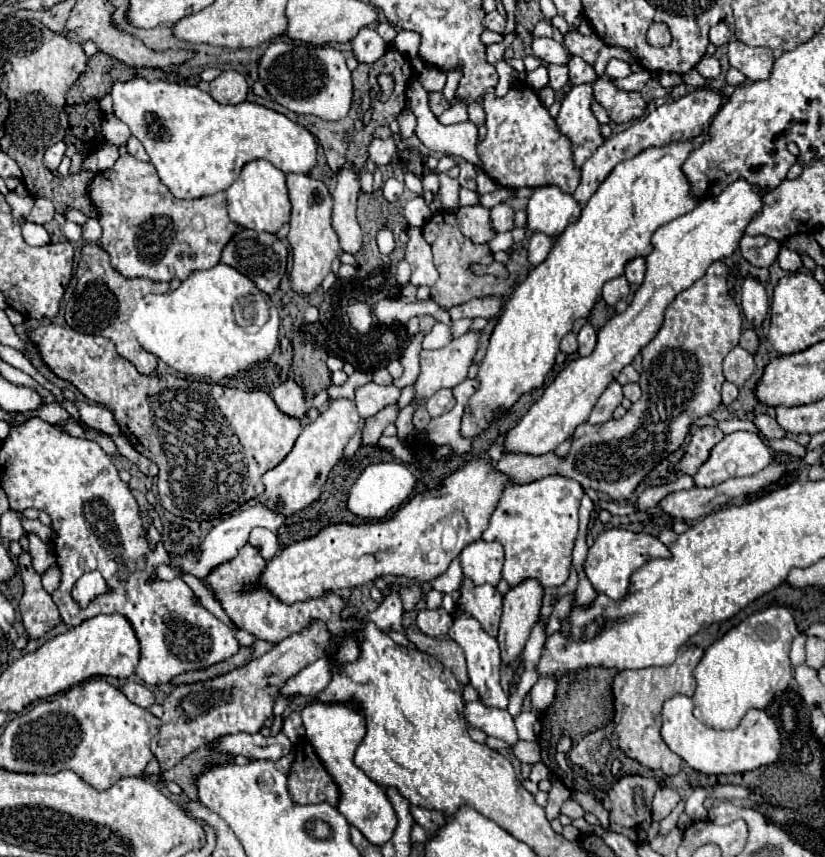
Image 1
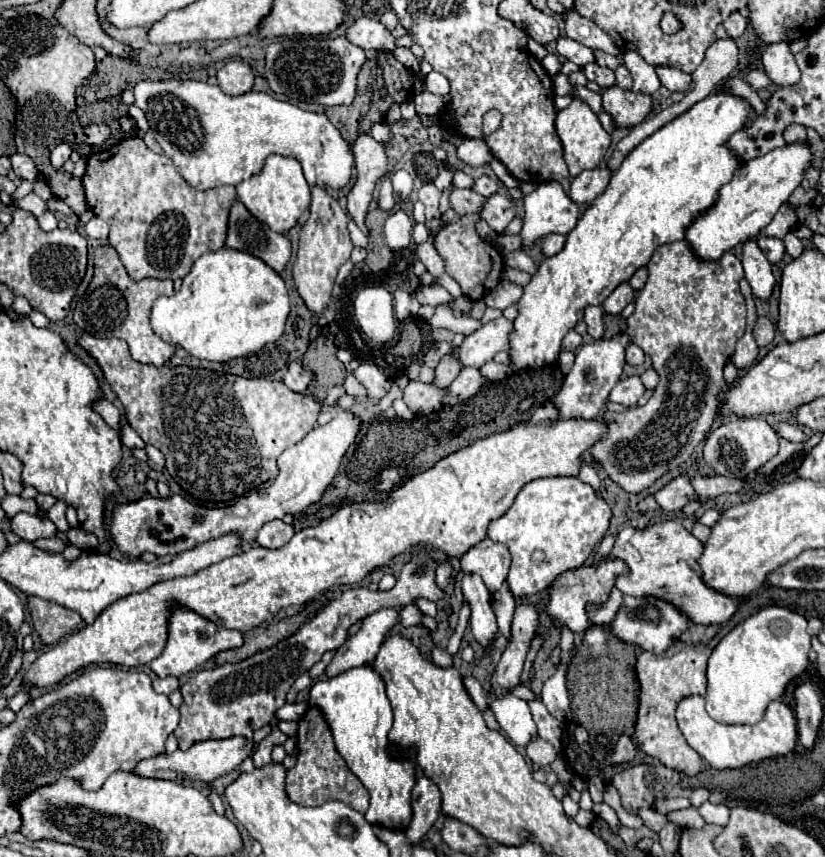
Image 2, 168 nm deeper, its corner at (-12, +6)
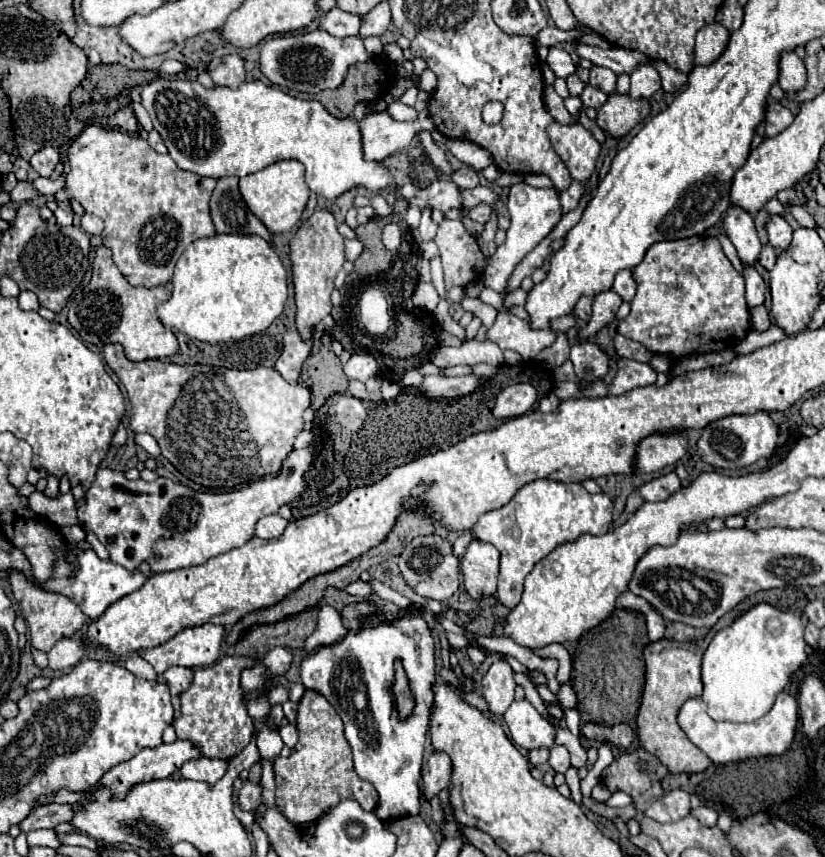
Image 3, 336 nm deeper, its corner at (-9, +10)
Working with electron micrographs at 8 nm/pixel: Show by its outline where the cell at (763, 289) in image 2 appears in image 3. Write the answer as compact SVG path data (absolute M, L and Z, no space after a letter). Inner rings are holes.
M729 206L727 214L723 218L723 228L725 228L725 234L729 236L729 240L733 242L733 246L737 248L741 262L753 266L757 262L757 256L761 250L761 242L759 242L757 230L755 230L753 216L739 206Z

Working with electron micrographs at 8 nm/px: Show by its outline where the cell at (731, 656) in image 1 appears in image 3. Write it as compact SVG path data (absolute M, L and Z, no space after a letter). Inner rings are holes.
M757 604L731 626L719 630L703 654L703 702L713 720L755 722L765 716L789 678L807 662L803 622L793 612Z

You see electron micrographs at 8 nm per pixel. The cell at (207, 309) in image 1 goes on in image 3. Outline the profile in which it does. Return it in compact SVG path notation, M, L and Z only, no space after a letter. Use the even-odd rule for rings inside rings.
M215 234L191 242L175 264L171 300L157 308L163 326L217 344L263 332L283 312L287 274L271 244L255 234Z

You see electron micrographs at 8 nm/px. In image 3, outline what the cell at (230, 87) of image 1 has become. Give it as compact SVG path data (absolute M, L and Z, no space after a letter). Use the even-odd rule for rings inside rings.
M229 54L229 56L223 56L223 58L213 58L207 66L207 72L217 86L239 88L245 80L243 60L237 54Z

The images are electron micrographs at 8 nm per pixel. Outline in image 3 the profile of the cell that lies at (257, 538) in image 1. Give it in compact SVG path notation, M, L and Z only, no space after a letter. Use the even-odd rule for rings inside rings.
M269 514L269 516L263 516L263 518L255 524L255 534L257 534L259 538L265 538L265 540L277 538L277 536L283 534L285 526L287 526L287 520L283 520L279 514Z

